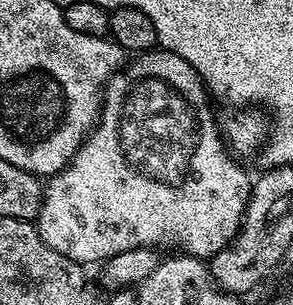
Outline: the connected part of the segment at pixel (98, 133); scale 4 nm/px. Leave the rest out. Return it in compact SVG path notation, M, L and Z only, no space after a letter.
M152 51L149 53L138 54L134 58L135 61L128 64L126 67L119 70L107 80L107 87L103 91L103 104L99 110L99 119L95 122L95 128L88 133L85 140L83 140L83 145L80 149L75 152L75 158L72 159L64 169L56 173L54 177L50 178L43 186L43 200L40 203L39 207L39 216L37 218L37 228L41 239L53 247L53 251L57 251L57 255L65 255L65 259L73 259L74 261L79 262L80 265L84 267L91 267L91 264L94 261L99 261L98 263L106 263L110 257L116 257L121 255L121 251L133 251L134 249L149 249L152 247L160 247L159 245L176 245L176 250L182 251L188 257L197 257L200 259L210 259L217 255L217 251L221 251L225 246L230 245L231 240L239 234L239 228L243 222L243 216L247 210L247 201L251 198L251 186L253 184L252 178L249 176L247 178L247 173L242 169L240 162L236 160L233 156L222 132L220 122L217 120L215 122L215 113L211 110L211 103L213 103L212 98L209 96L206 85L204 85L202 79L197 75L197 71L189 63L185 63L185 59L181 59L181 55L176 53L168 53L166 51Z

